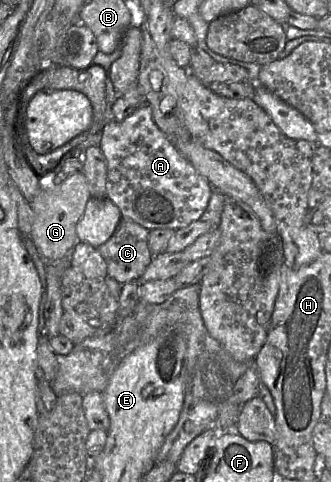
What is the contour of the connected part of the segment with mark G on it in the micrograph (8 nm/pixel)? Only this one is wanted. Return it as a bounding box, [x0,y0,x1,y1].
[30,172,91,262]

